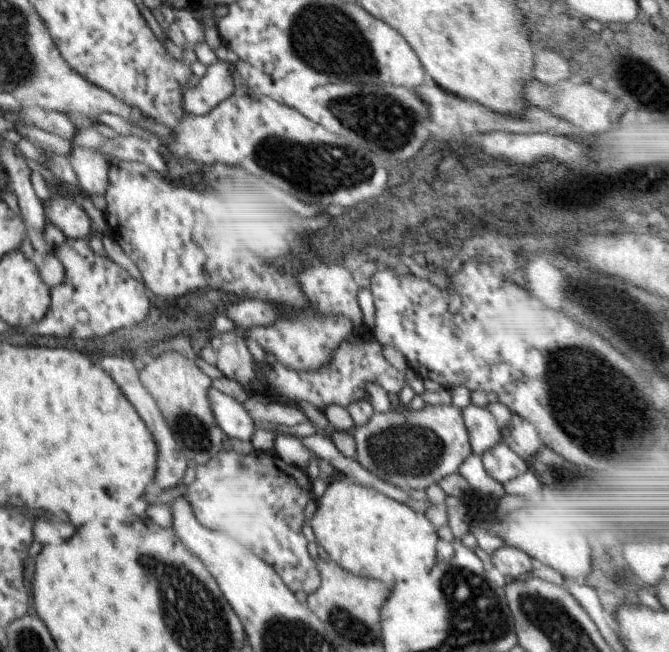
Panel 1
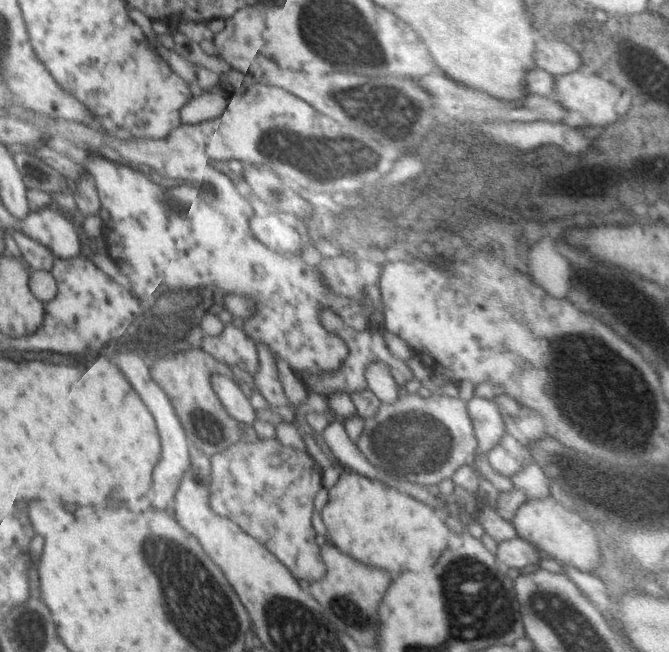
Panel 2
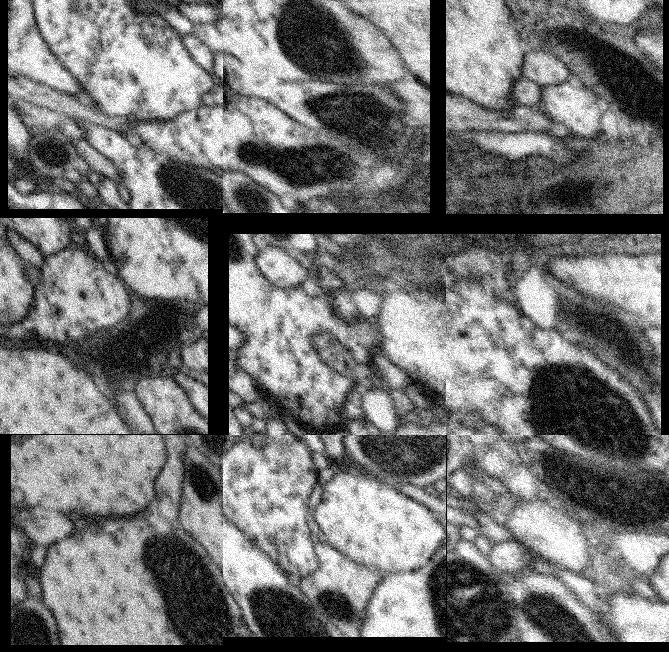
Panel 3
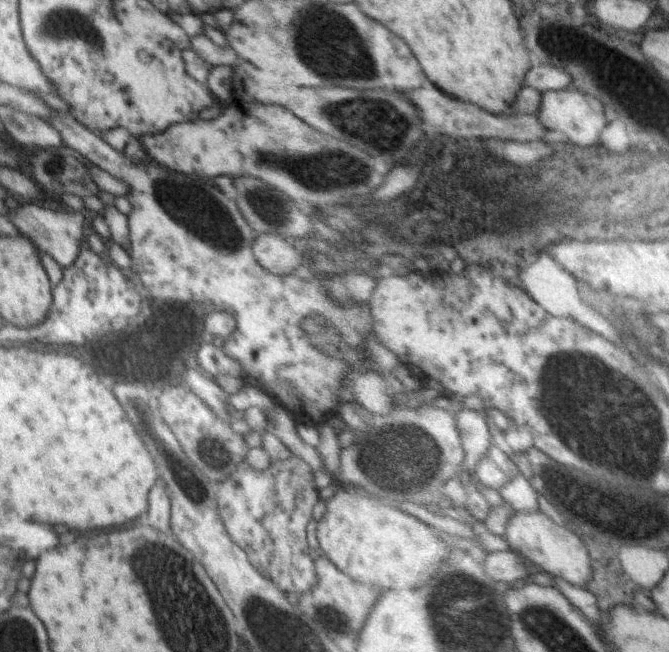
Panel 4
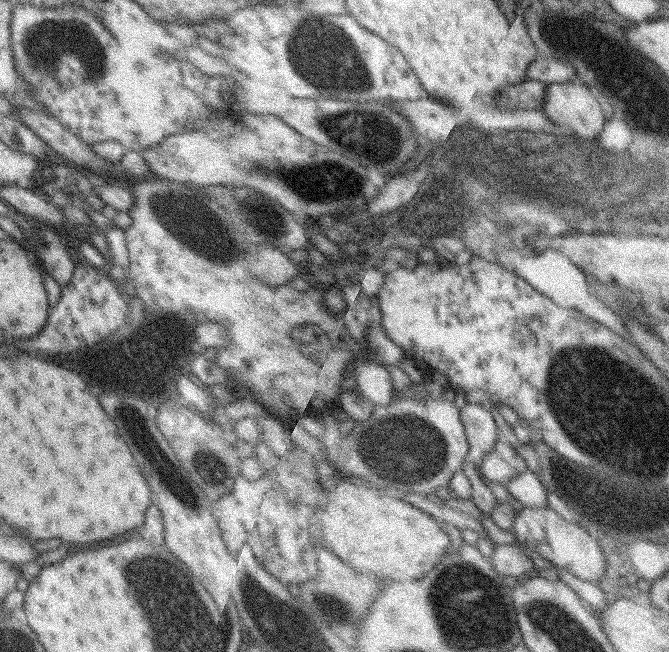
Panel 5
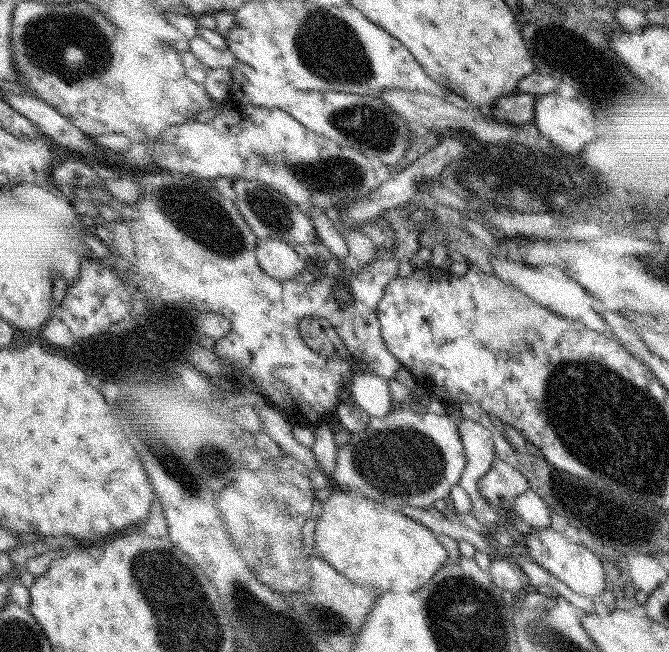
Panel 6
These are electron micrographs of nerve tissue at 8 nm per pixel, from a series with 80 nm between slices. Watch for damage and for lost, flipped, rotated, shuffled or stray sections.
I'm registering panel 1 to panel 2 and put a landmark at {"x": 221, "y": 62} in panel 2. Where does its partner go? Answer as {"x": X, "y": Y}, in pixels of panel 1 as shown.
{"x": 227, "y": 50}

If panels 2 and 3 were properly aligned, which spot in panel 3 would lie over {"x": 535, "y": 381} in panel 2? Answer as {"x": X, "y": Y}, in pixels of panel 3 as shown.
{"x": 520, "y": 409}

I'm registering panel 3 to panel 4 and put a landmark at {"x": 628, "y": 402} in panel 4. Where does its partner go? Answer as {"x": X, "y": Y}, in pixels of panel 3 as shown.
{"x": 619, "y": 418}

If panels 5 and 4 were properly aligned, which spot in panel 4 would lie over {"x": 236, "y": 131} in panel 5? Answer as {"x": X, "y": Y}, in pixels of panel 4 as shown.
{"x": 241, "y": 121}

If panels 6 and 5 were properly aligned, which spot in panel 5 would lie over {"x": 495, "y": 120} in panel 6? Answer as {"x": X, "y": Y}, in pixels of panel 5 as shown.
{"x": 500, "y": 110}

